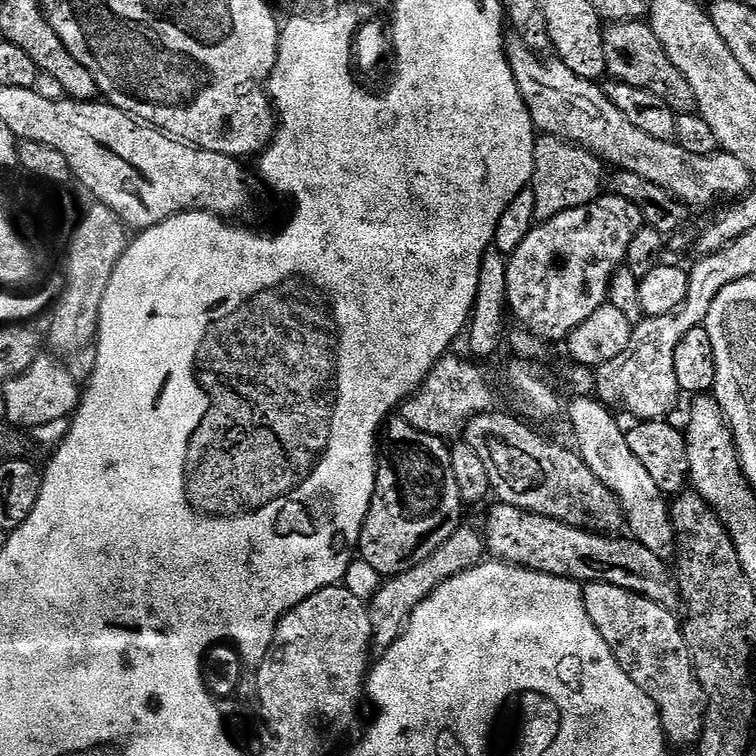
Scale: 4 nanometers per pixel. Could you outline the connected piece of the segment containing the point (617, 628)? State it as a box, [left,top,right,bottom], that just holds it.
[583,584,709,745]

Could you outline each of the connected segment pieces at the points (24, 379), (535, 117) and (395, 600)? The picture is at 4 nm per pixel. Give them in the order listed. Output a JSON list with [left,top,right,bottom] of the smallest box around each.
[[2,355,81,430],[510,50,754,208],[370,526,486,650]]

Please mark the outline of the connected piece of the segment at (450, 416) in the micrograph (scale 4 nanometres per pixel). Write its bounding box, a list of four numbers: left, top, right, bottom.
[402,354,497,438]

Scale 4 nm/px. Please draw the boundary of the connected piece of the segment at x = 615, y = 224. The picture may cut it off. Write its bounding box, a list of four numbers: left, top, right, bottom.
[506,194,638,342]

